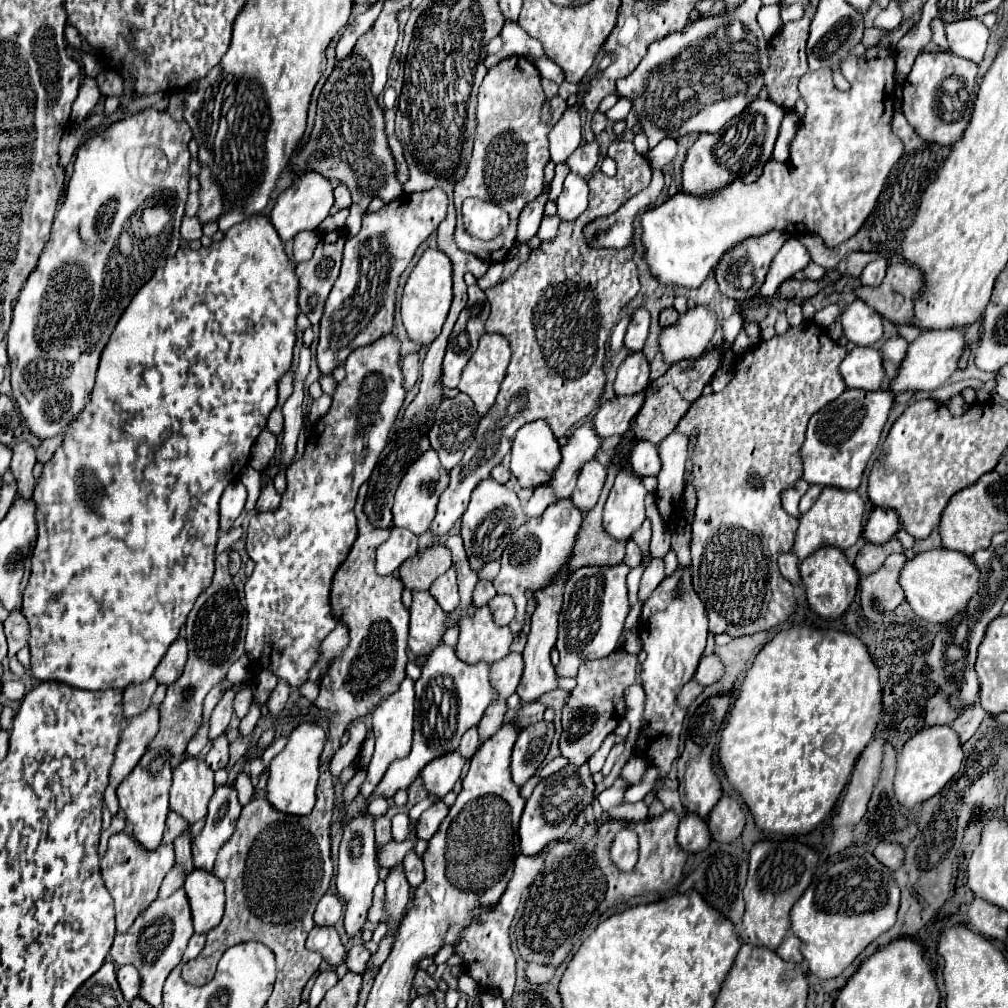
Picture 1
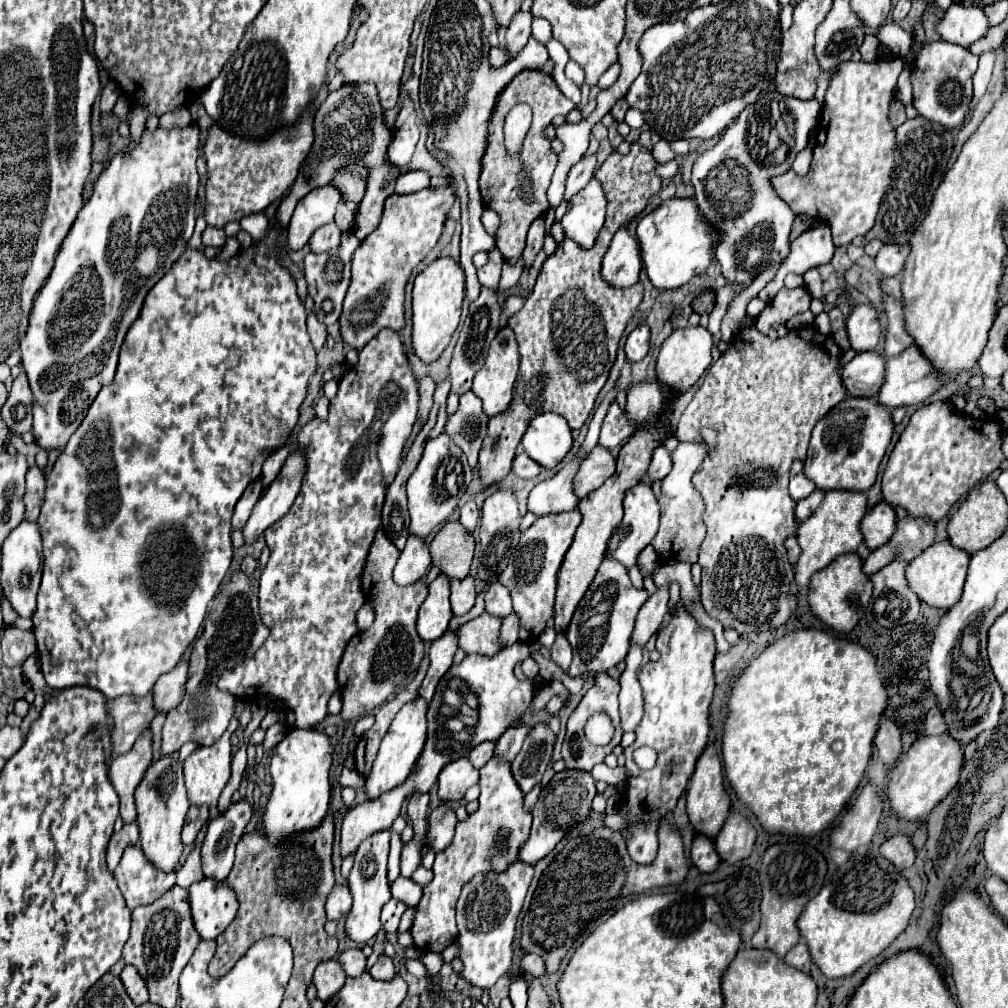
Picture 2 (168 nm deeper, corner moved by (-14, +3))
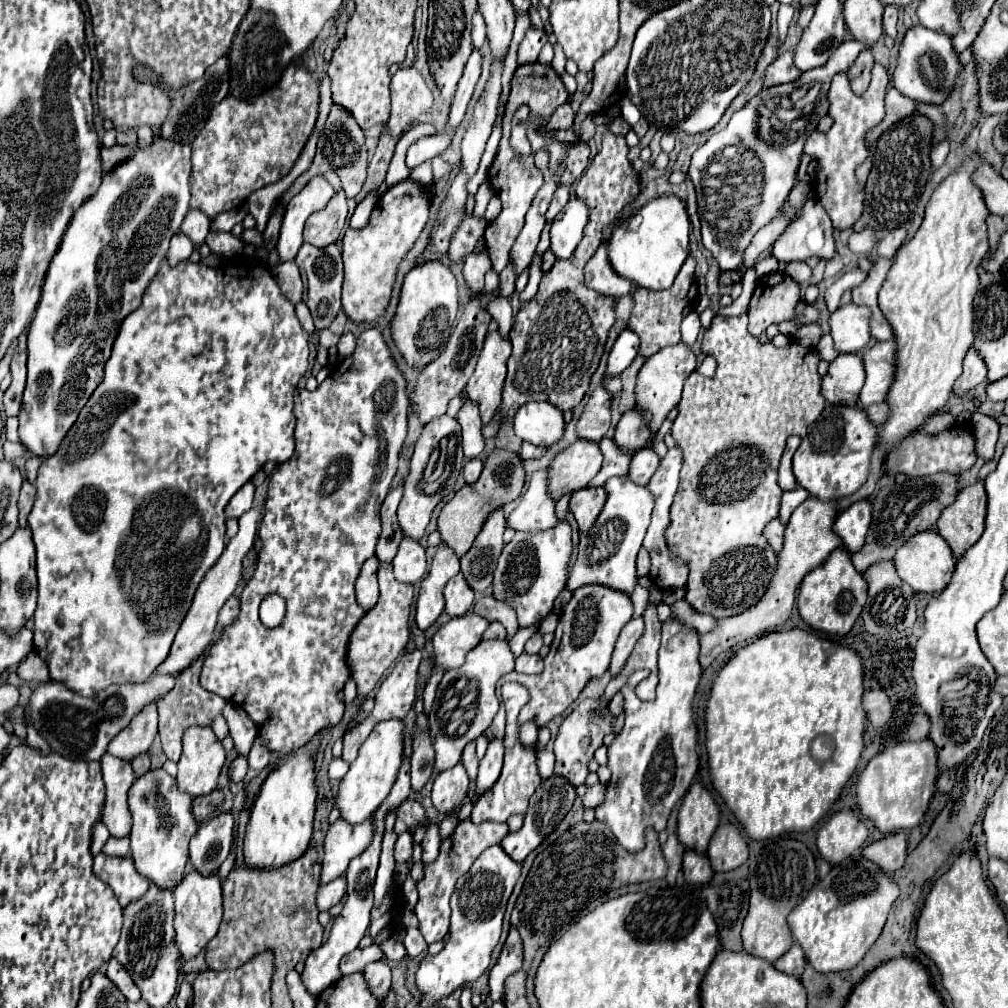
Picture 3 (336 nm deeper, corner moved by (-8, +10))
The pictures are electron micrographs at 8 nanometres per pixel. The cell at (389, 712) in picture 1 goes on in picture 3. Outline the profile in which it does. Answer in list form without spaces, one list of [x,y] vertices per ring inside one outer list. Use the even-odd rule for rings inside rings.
[[[403,719],[381,721],[371,731],[365,745],[359,749],[357,759],[351,763],[349,773],[343,777],[343,781],[339,785],[335,805],[339,807],[341,817],[345,821],[357,825],[377,811],[377,807],[385,801],[393,783],[397,781],[397,773],[399,773],[399,767],[403,761],[403,749],[405,749],[405,723],[403,723]]]

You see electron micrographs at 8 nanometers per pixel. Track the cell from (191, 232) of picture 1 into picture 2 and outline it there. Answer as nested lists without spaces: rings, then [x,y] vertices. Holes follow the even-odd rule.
[[[207,226],[207,230],[203,232],[203,246],[213,246],[213,248],[223,248],[225,246],[225,232],[219,228],[211,228]]]

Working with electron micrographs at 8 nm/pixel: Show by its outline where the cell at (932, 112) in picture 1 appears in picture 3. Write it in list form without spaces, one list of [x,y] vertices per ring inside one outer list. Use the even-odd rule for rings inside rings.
[[[913,27],[905,33],[905,39],[899,49],[899,61],[893,73],[895,89],[899,89],[905,97],[929,103],[929,105],[943,105],[955,89],[957,77],[961,73],[959,55],[953,49],[953,39],[945,33],[931,31],[927,27]]]

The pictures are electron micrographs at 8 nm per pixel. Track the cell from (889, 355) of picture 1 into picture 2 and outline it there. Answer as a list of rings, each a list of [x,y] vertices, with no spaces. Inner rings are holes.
[[[885,294],[883,298],[883,310],[887,316],[887,326],[885,326],[885,356],[891,358],[899,352],[903,352],[905,348],[909,348],[913,344],[913,338],[905,332],[905,324],[903,324],[903,310],[901,310],[901,302],[895,300],[893,296]]]

